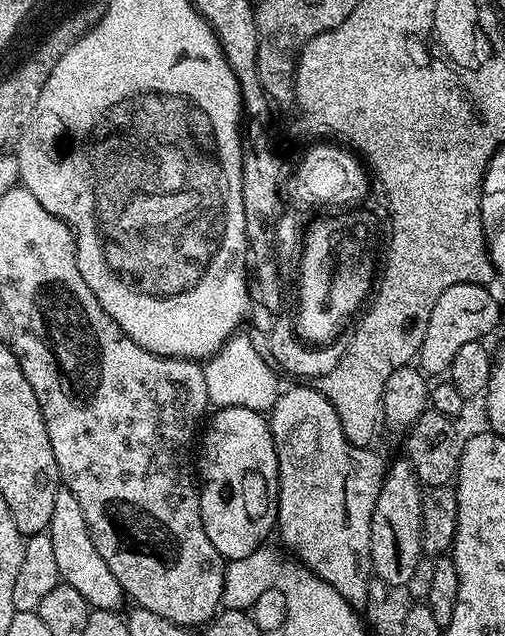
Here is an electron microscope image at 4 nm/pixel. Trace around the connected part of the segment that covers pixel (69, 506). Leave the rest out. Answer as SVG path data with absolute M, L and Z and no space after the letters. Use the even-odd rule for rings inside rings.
M58 488L47 532L51 539L52 550L55 551L60 580L66 585L75 587L75 591L83 595L90 610L120 610L122 608L120 605L127 601L125 589L119 583L119 579L111 575L111 567L103 563L103 555L95 551L95 543L91 543L91 531L87 531L87 519L83 519L83 507L79 507L79 499L75 499L75 495L71 495L69 489Z

